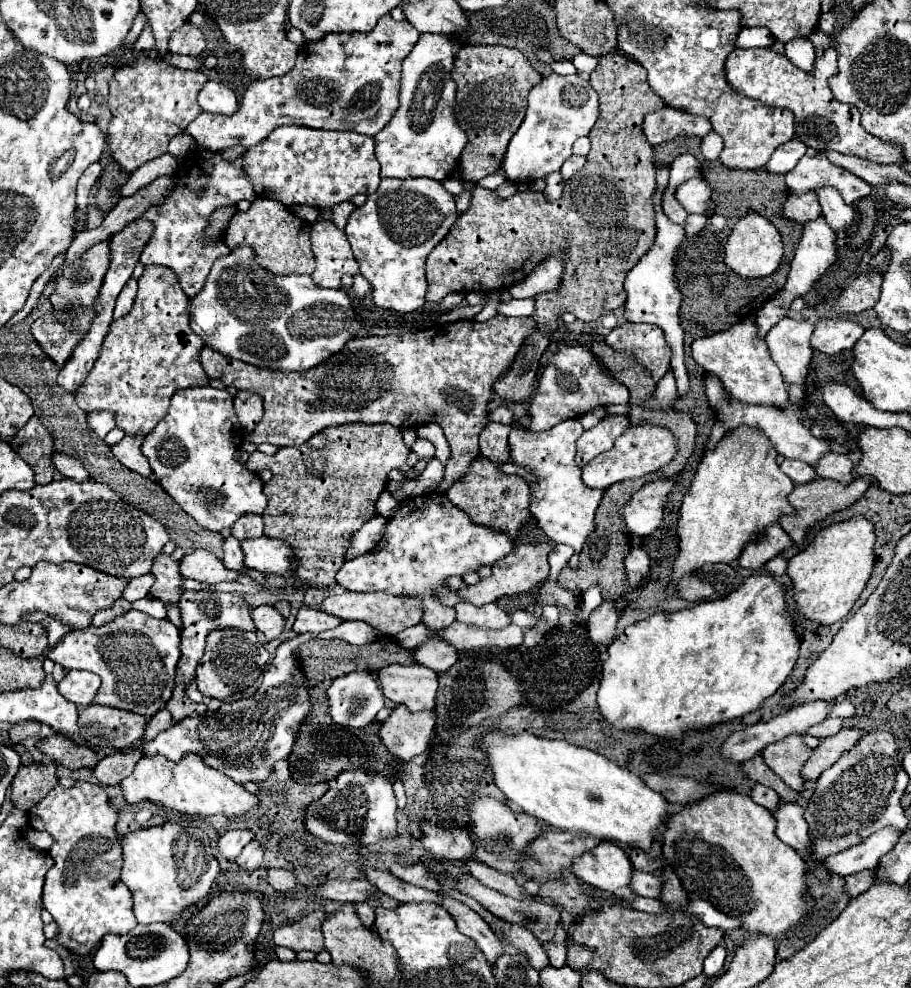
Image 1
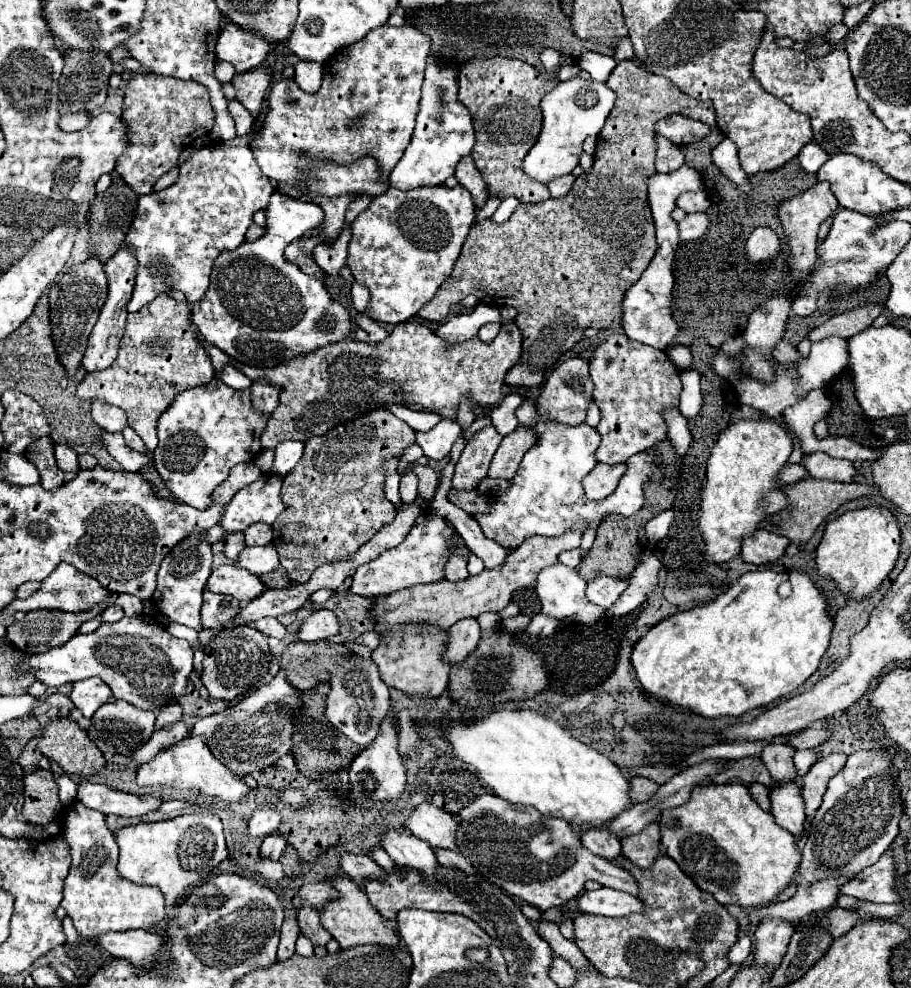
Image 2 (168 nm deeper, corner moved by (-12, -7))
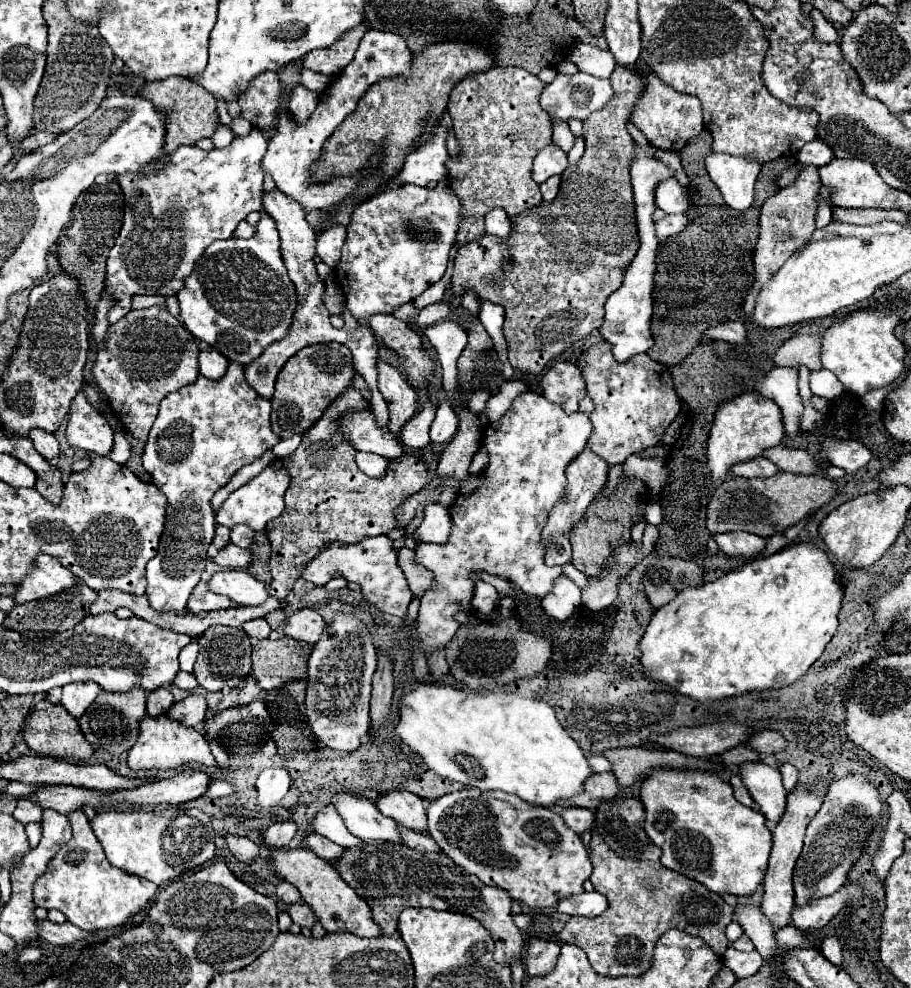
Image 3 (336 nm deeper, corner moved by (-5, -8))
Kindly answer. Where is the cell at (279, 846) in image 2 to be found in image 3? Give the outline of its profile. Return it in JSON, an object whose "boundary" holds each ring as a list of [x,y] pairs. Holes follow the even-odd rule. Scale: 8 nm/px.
{"boundary":[[[290,821],[274,823],[262,833],[262,843],[272,847],[272,849],[280,849],[280,847],[288,845],[294,835],[296,835],[296,825],[294,823],[290,823]]]}

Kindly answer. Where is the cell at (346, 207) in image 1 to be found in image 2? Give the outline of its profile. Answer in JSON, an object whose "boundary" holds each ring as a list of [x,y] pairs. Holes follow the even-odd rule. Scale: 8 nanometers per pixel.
{"boundary":[[[347,226],[331,246],[325,246],[325,244],[315,246],[315,262],[329,274],[329,278],[337,280],[341,266],[345,266],[349,240],[351,240],[351,228]]]}

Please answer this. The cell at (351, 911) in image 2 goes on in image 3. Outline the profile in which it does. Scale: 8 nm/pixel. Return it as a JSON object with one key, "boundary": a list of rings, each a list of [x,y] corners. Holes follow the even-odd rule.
{"boundary":[[[272,849],[272,873],[284,877],[294,887],[298,887],[302,899],[310,905],[314,915],[318,917],[318,923],[326,929],[326,933],[352,933],[358,937],[380,937],[380,927],[374,921],[370,907],[362,897],[350,889],[342,877],[338,877],[338,871],[332,869],[328,861],[322,861],[316,853],[310,849]]]}

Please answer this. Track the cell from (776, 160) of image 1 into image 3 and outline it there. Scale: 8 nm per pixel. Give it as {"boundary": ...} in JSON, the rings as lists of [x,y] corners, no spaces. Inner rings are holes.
{"boundary":[[[814,139],[814,141],[806,143],[806,145],[798,151],[796,159],[798,159],[798,163],[802,163],[804,167],[806,167],[806,165],[822,167],[822,165],[826,165],[826,163],[830,163],[830,161],[834,159],[834,153],[832,153],[832,149],[830,149],[828,145],[824,145],[822,141]]]}

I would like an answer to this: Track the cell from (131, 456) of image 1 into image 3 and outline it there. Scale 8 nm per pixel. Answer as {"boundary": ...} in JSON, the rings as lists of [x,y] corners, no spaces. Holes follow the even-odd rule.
{"boundary":[[[78,391],[70,405],[70,421],[66,429],[70,445],[106,457],[114,445],[112,433],[108,421],[88,403],[84,393]]]}

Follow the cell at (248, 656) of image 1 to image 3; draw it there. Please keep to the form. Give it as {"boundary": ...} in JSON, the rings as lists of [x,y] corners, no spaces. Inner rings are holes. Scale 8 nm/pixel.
{"boundary":[[[210,627],[206,633],[198,637],[198,647],[200,647],[200,655],[194,665],[194,675],[206,691],[216,693],[222,689],[242,689],[252,669],[252,643],[242,629]]]}

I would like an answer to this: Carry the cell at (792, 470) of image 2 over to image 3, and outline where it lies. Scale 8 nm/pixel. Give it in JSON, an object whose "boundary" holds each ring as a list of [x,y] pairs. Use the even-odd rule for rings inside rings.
{"boundary":[[[756,457],[756,459],[750,459],[746,463],[732,467],[734,477],[762,477],[764,479],[764,477],[774,477],[778,473],[780,473],[778,465],[774,465],[766,457]]]}

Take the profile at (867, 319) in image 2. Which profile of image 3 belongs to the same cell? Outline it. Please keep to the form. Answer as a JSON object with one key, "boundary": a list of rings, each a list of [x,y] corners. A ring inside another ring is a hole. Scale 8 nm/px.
{"boundary":[[[822,331],[808,335],[794,335],[788,339],[774,355],[776,365],[784,367],[800,367],[820,369],[820,353],[822,353]]]}

